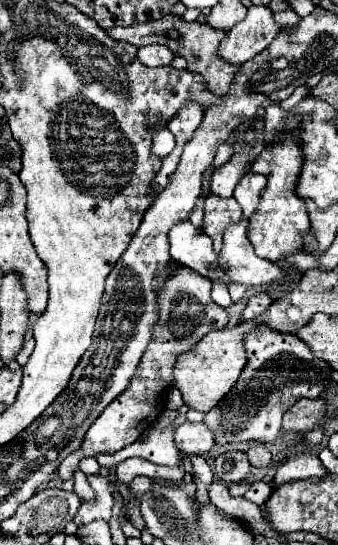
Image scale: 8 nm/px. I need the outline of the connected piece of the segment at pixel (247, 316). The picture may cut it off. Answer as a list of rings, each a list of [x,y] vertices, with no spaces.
[[[256,293],[252,297],[248,297],[248,303],[246,303],[246,309],[244,309],[244,315],[242,315],[242,321],[250,321],[254,317],[258,317],[266,307],[270,307],[272,299],[268,293]]]

